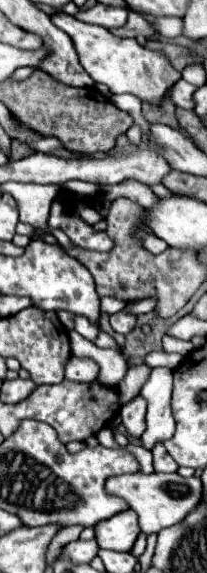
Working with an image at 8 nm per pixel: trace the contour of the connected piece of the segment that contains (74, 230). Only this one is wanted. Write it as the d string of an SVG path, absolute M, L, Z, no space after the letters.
M60 191L50 207L50 217L44 229L36 229L36 237L46 237L54 229L62 229L78 247L92 249L92 251L110 251L114 241L108 237L106 231L96 231L94 225L86 223L78 215L78 205L84 203L92 207L88 197L76 195L74 191Z

